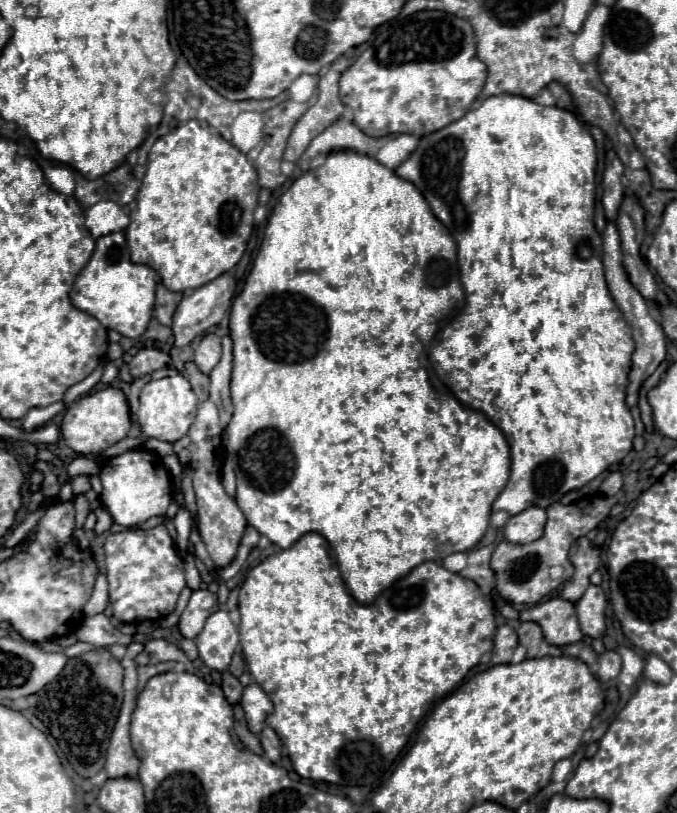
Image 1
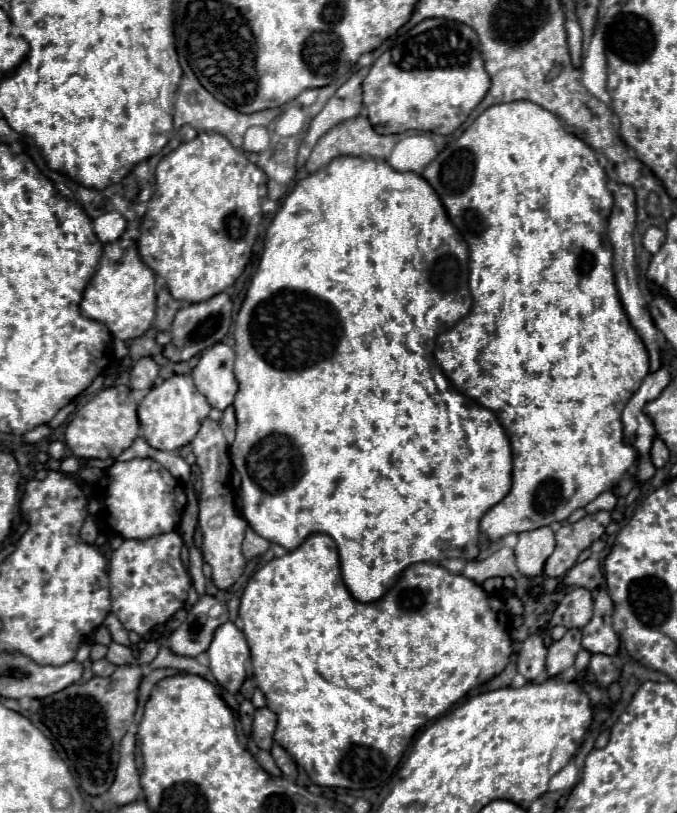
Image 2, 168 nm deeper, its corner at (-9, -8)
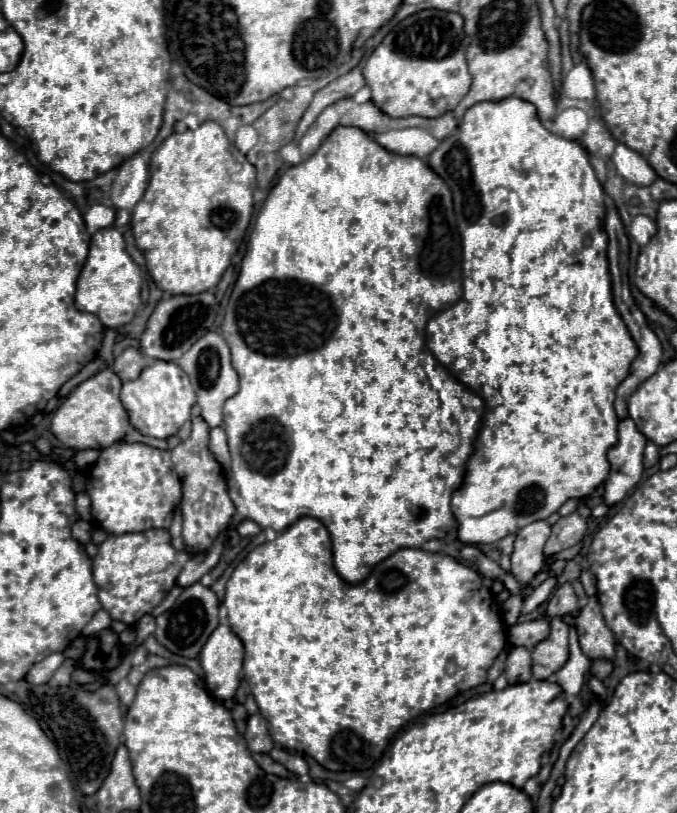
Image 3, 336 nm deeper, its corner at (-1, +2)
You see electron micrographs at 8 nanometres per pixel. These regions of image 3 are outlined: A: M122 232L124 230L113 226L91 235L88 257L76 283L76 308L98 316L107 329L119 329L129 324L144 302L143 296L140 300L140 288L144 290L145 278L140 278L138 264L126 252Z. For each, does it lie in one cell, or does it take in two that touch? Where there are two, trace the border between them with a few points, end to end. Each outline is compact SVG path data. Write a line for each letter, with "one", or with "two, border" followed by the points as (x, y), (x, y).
A: one

